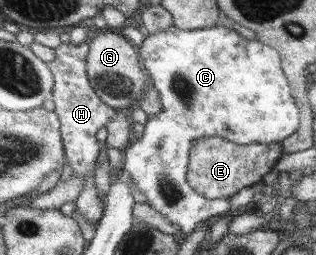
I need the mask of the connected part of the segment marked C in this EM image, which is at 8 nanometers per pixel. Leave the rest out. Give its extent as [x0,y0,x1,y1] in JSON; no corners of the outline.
[120,23,299,234]

